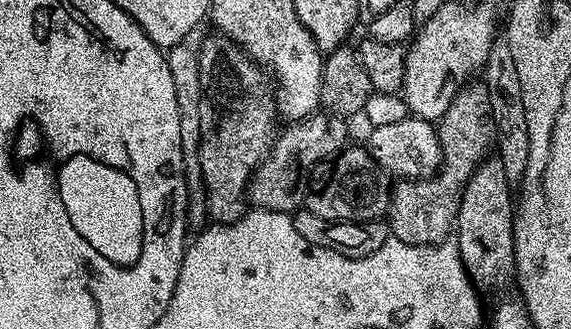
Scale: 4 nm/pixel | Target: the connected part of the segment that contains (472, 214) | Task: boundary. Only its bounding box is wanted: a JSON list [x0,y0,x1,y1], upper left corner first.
[456,157,516,288]

